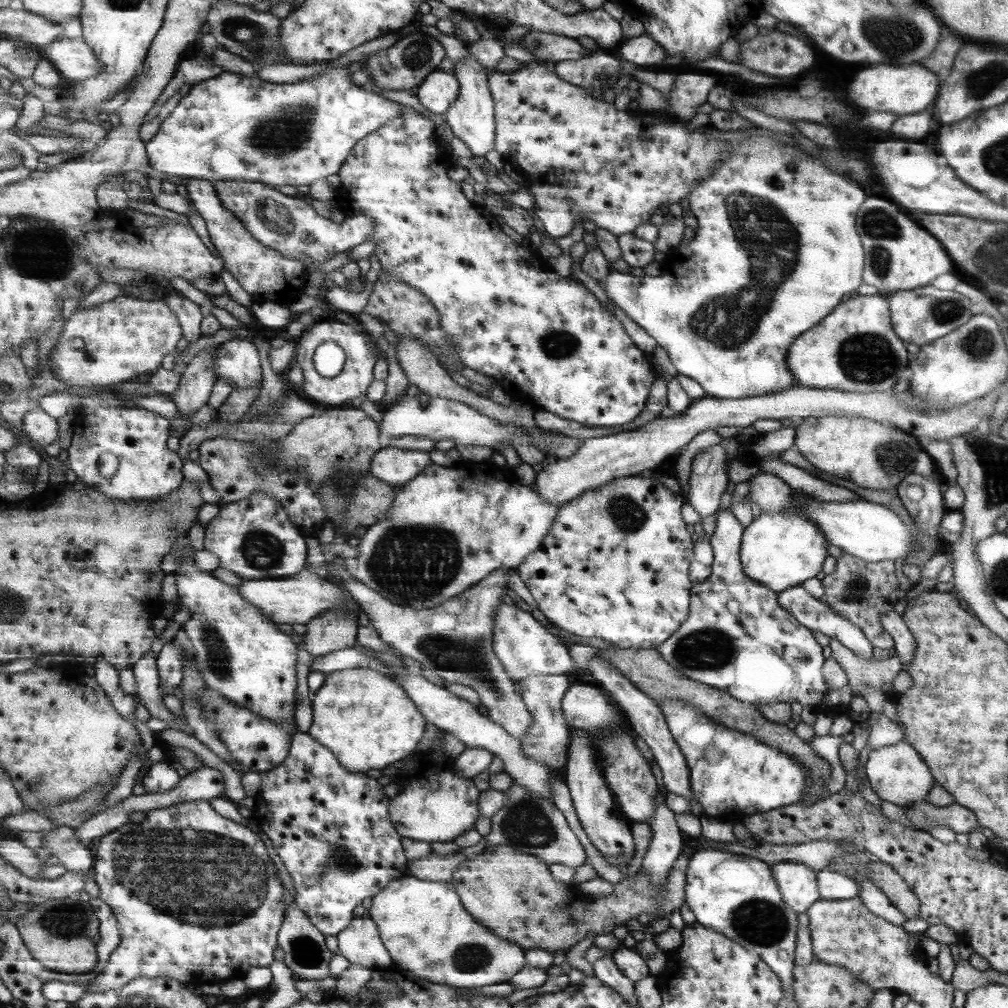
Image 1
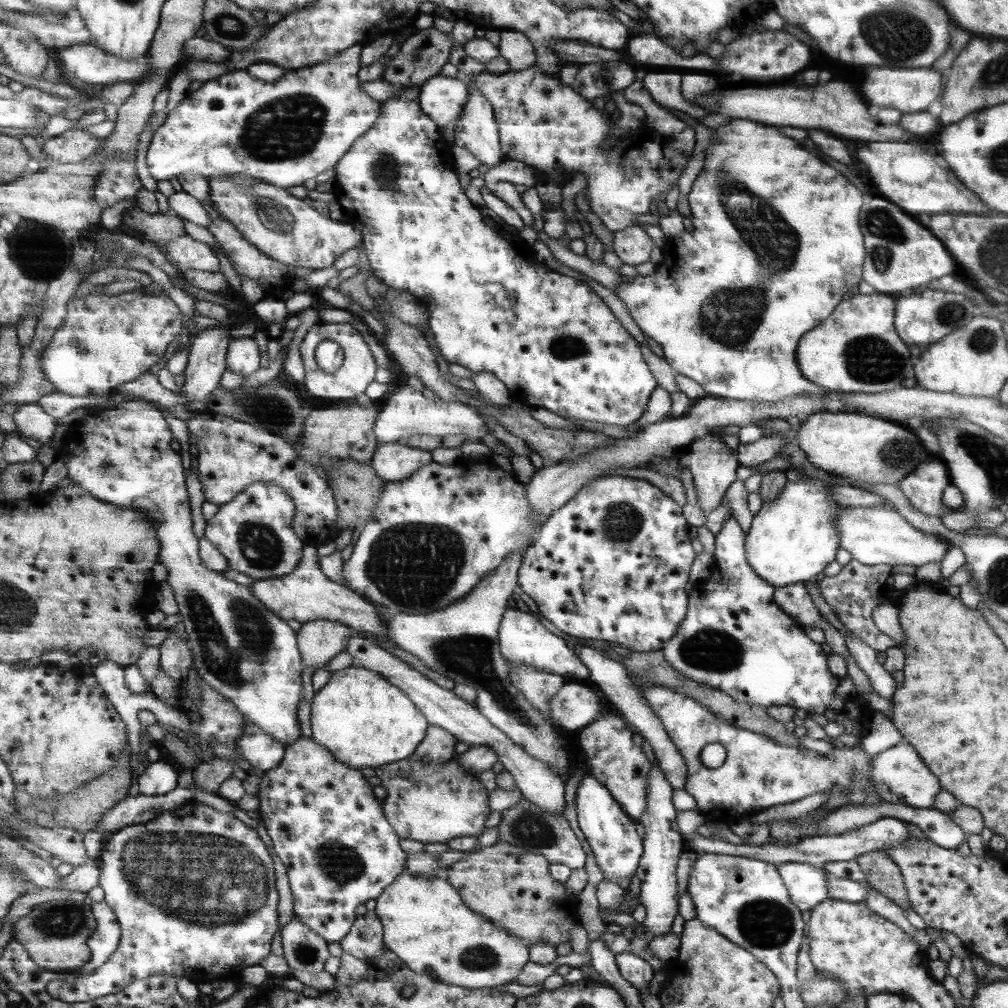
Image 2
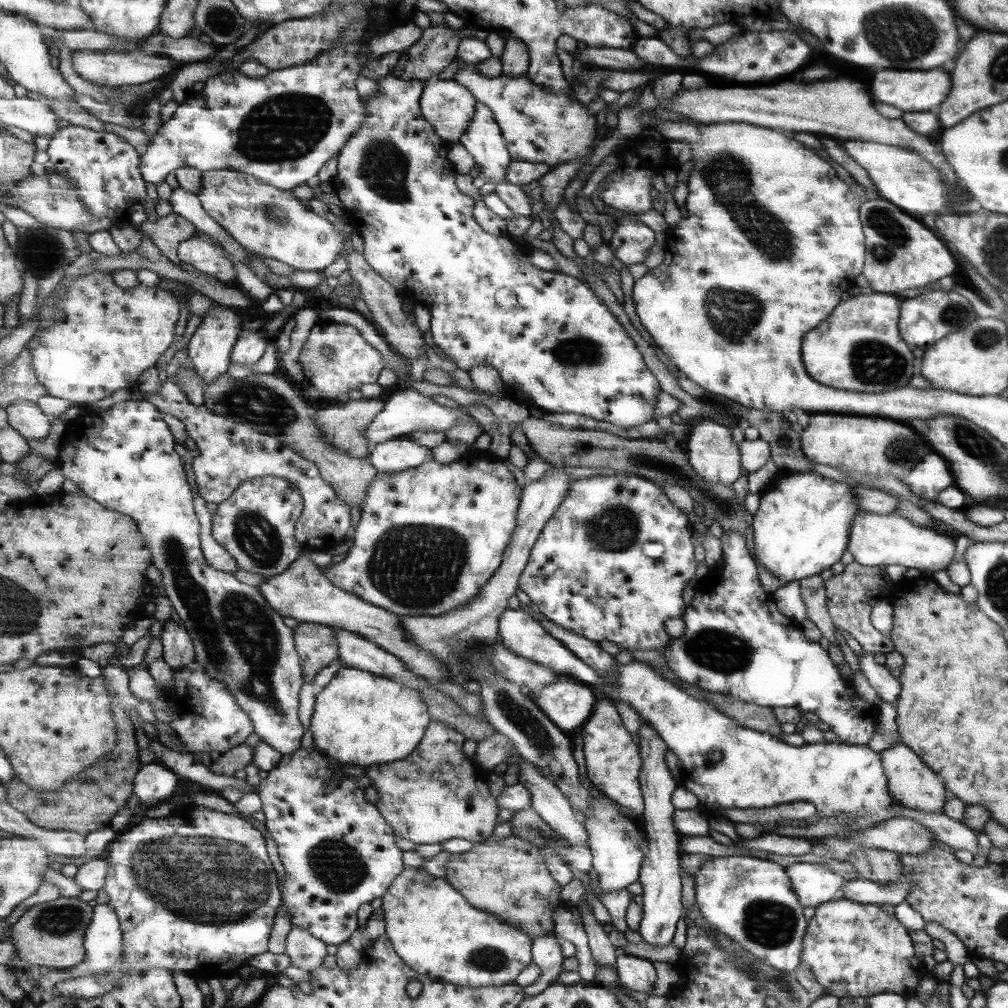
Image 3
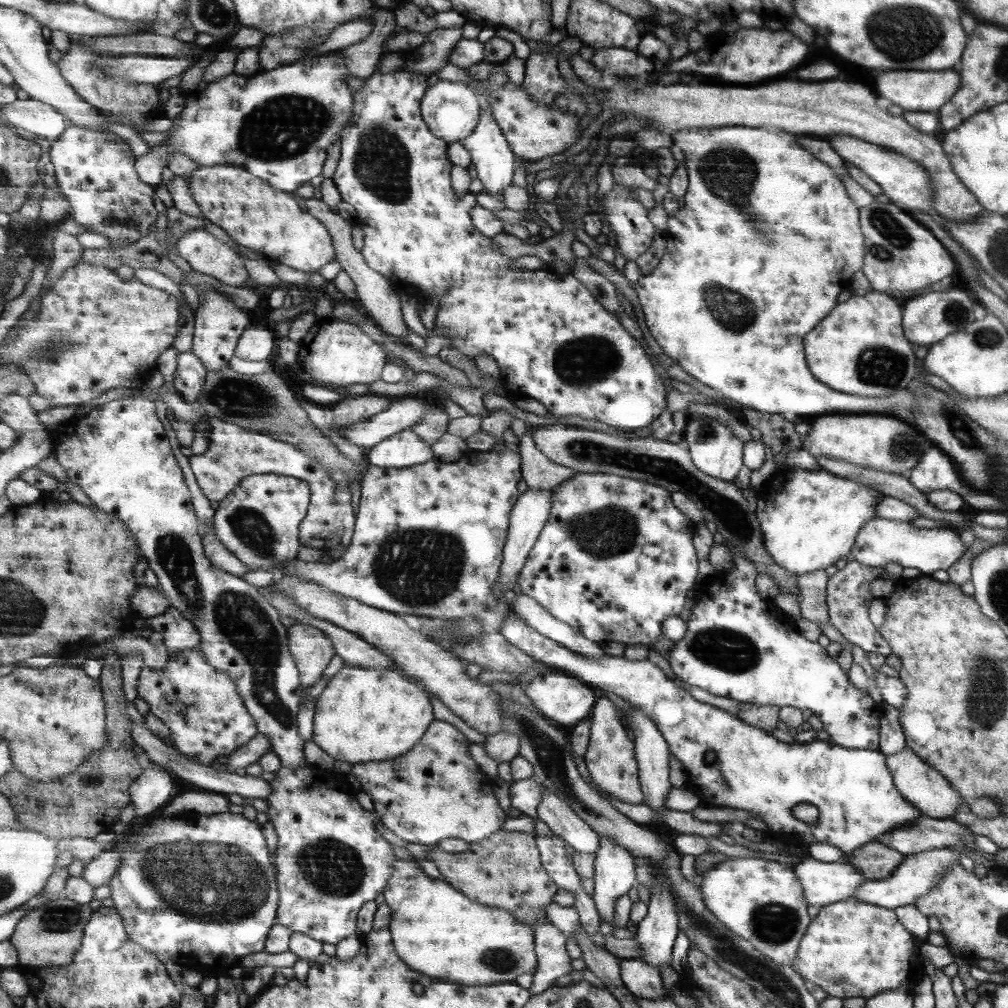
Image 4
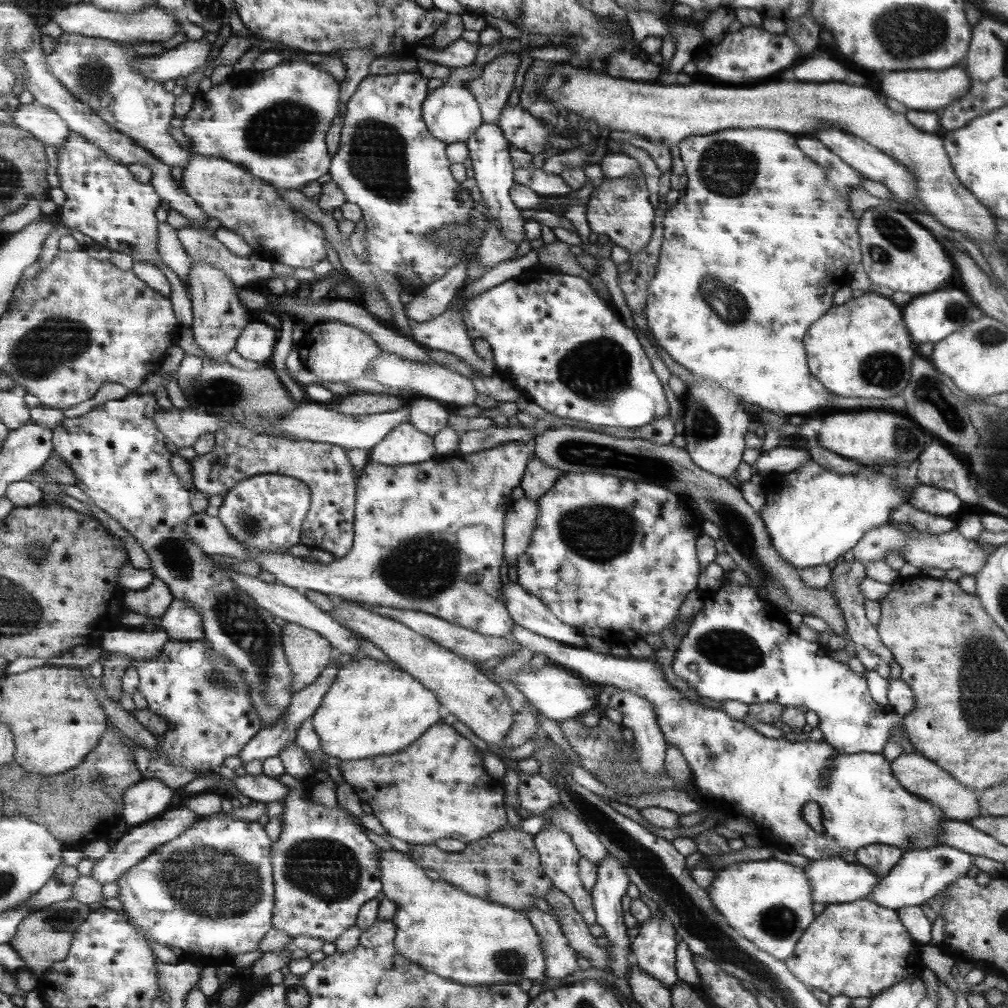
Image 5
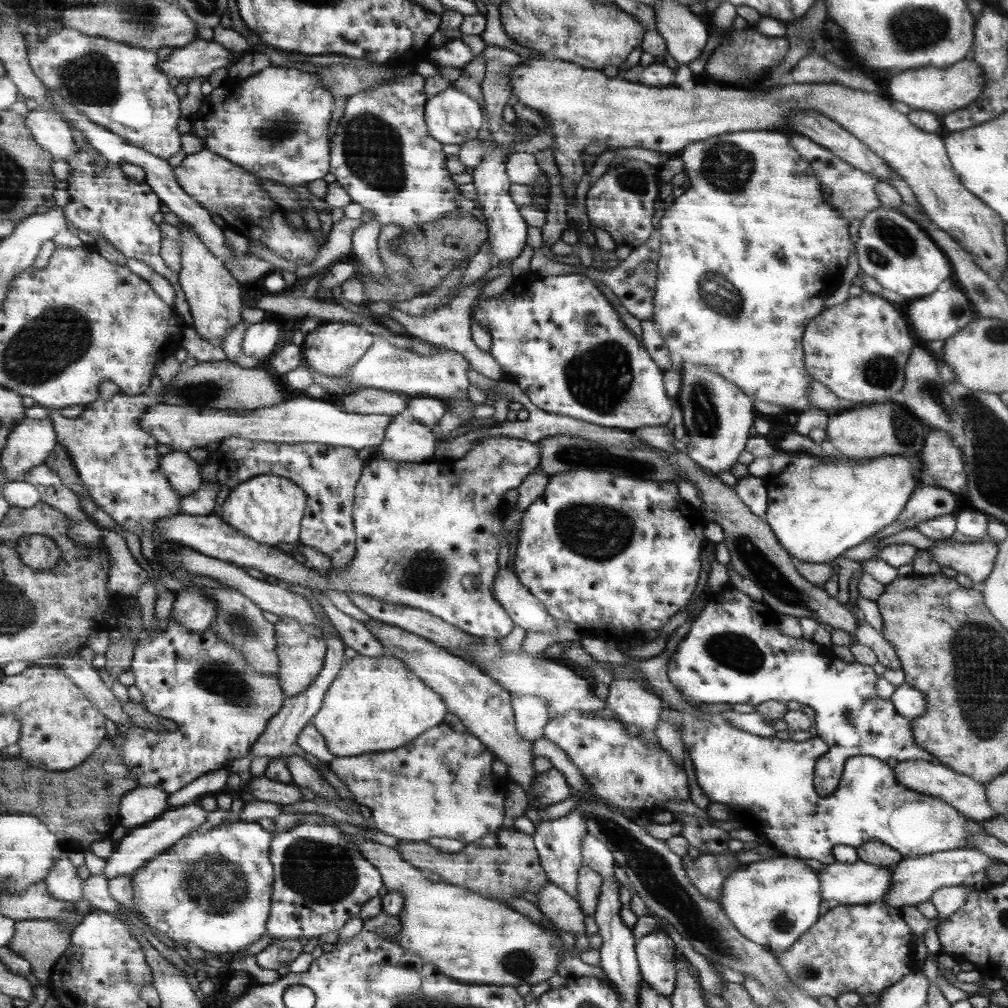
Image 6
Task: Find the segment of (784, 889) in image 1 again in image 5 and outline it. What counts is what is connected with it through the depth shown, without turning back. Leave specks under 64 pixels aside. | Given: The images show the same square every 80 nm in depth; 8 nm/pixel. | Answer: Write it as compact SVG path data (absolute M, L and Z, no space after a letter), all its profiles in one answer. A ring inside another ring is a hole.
M839 856L817 860L809 859L807 865L802 869L806 879L810 881L811 901L815 904L832 905L867 900L867 896L871 894L872 888L879 880L863 865L855 862L848 863Z

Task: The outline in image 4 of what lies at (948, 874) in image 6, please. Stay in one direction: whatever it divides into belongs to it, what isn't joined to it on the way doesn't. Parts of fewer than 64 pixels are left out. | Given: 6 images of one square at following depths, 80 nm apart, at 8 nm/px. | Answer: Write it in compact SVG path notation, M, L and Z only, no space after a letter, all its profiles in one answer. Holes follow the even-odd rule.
M946 847L933 848L918 852L917 854L908 854L886 879L869 880L865 878L853 898L857 899L857 901L878 905L886 909L894 909L901 905L912 904L915 898L921 898L921 896L927 894L928 888L937 882L944 870L951 863L958 860L958 855L958 853L953 853L953 851L949 851Z

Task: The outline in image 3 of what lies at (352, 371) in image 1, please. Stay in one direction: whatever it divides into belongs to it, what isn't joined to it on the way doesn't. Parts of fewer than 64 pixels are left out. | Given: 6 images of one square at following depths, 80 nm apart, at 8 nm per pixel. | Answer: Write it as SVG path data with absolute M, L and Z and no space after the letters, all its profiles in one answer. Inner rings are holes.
M328 321L318 322L313 327L301 353L301 362L309 385L322 392L323 396L341 396L342 398L345 398L347 390L358 390L362 384L376 382L379 371L383 369L381 359L379 353L361 337L354 326L333 324ZM325 347L330 348L332 354L324 354Z

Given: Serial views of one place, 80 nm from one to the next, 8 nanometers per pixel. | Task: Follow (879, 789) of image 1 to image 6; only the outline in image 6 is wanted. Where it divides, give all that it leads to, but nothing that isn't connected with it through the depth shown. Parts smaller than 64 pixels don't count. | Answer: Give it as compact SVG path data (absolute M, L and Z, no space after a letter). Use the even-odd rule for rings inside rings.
M903 760L903 762L895 764L893 771L899 784L906 786L913 792L926 793L929 796L935 796L939 800L946 801L947 804L961 812L962 816L965 816L967 820L982 822L993 819L997 815L997 812L990 807L989 801L986 800L985 785L979 784L971 776L955 772L938 762Z

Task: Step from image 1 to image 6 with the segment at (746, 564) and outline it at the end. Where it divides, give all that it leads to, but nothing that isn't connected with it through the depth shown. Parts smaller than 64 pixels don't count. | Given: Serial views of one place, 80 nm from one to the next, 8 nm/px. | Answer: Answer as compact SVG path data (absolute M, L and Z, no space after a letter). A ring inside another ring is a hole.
M798 453L792 463L778 475L763 478L767 506L765 522L770 526L780 547L795 560L807 563L831 563L834 558L895 521L906 506L914 488L925 483L920 478L919 454L916 456L881 456L863 460L819 460L809 453Z

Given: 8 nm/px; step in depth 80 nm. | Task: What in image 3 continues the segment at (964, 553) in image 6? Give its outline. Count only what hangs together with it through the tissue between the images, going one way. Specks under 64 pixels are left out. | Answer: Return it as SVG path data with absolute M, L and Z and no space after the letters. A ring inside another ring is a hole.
M857 511L850 520L847 552L861 566L899 565L906 569L915 568L921 574L947 568L954 554L955 535L948 530L931 530L911 524L898 513L879 514Z

